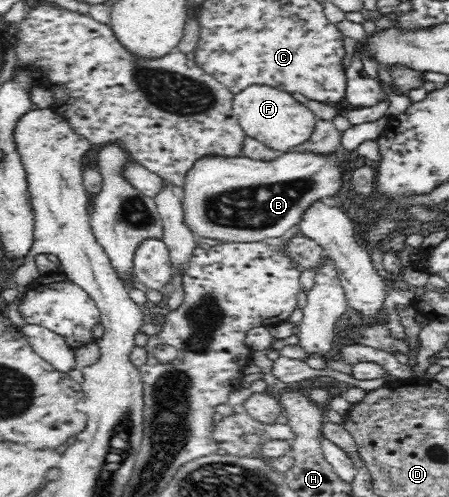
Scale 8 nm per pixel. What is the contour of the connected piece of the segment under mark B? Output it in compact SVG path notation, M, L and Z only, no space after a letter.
M385 116L351 126L341 134L342 149L336 149L332 155L290 151L270 161L244 156L198 158L186 173L180 192L185 224L196 238L244 243L278 241L278 237L282 237L287 243L298 233L297 223L314 202L330 196L339 198L345 185L340 163L344 163L349 158L348 153L356 151L363 141L378 140L389 121Z

